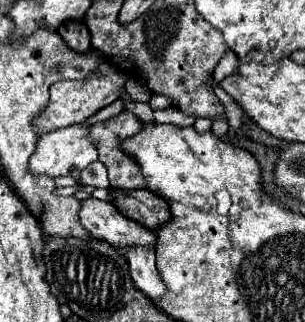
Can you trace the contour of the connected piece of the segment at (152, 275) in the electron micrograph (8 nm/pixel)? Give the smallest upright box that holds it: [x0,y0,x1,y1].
[126,247,166,301]

